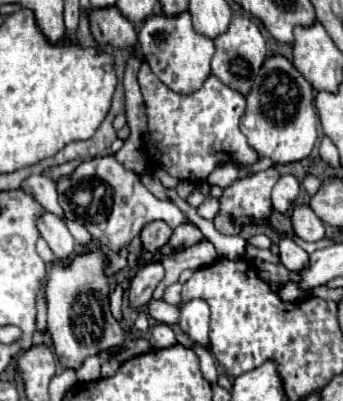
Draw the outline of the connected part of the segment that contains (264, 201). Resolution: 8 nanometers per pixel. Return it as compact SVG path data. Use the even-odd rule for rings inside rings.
M276 169L254 173L252 177L240 179L220 197L220 217L214 217L214 225L224 235L236 235L238 227L232 225L230 215L246 215L252 219L266 219L272 213L270 191L278 181Z

